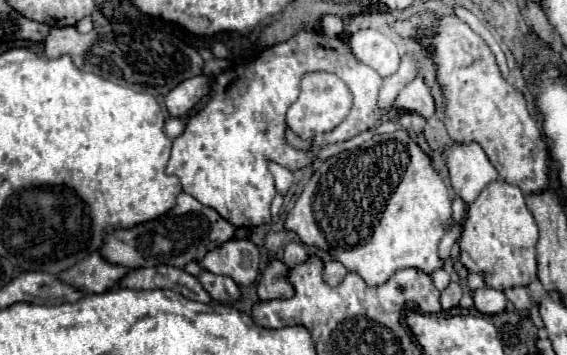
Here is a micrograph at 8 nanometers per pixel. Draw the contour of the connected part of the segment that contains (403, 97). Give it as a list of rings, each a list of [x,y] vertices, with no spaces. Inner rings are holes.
[[[422,78],[412,80],[404,90],[400,90],[396,102],[388,110],[392,116],[400,116],[404,112],[420,114],[422,118],[430,118],[434,114],[434,98],[428,92],[428,86],[422,82]]]

